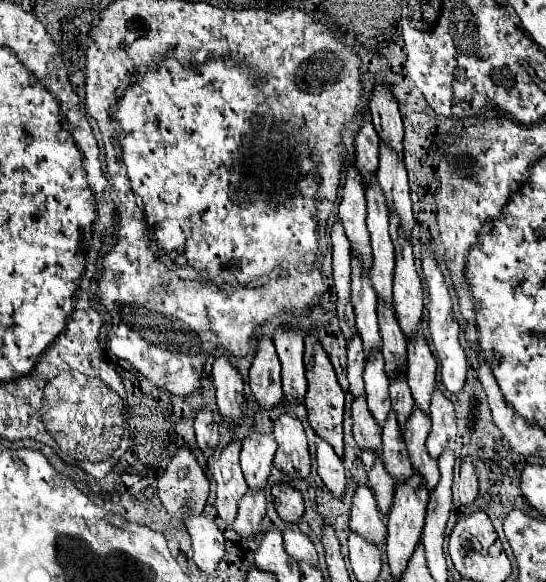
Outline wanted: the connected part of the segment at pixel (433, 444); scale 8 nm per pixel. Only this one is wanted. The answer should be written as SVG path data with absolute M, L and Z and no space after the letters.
M438 388L432 394L430 402L430 418L432 418L432 430L426 440L428 454L438 460L438 456L446 448L454 448L456 442L456 412L452 400L448 400Z

